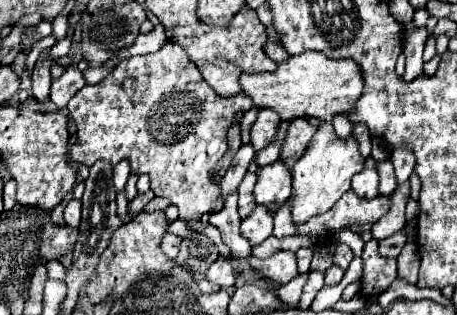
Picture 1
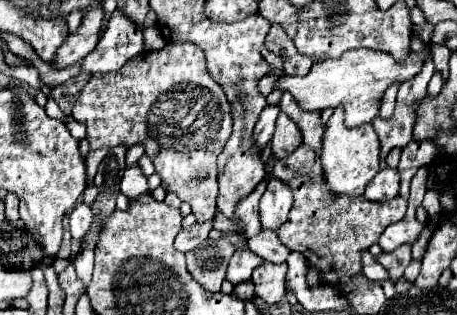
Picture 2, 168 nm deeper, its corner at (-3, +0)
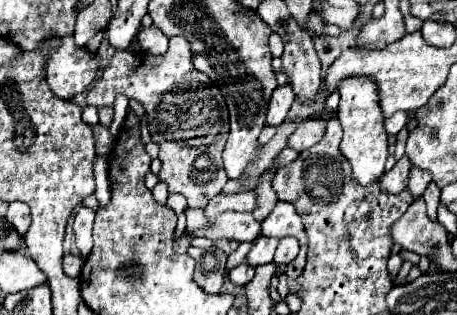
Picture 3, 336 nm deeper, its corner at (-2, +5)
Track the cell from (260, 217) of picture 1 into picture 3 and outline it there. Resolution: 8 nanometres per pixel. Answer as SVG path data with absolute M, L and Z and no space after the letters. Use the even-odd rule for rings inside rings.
M281 238L279 248L275 252L275 264L277 268L289 264L291 260L295 260L299 254L299 240L297 238Z

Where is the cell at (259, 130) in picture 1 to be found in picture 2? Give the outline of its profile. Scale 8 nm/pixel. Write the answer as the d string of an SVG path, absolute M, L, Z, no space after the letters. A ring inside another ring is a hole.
M280 111L278 115L278 121L276 121L276 129L274 129L274 135L272 135L272 155L276 159L280 157L286 157L288 153L292 153L298 145L300 145L302 137L300 137L300 129L298 125L286 115Z

